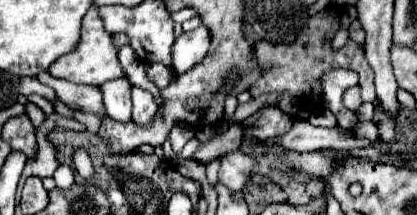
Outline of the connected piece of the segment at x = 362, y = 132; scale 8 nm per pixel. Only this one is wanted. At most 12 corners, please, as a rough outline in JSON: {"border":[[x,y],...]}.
{"border":[[358,120],[354,132],[370,141],[379,140],[373,121]]}

